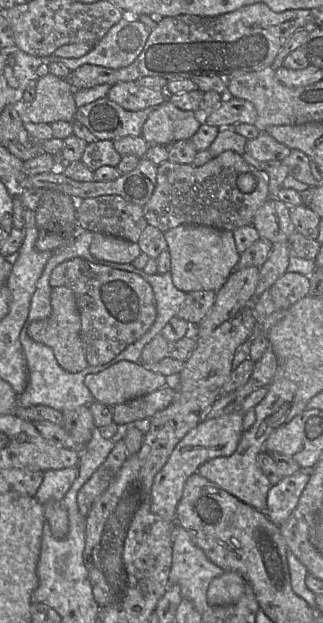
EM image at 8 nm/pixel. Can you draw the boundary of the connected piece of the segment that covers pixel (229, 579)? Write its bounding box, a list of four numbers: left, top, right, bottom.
[208,571,245,606]

